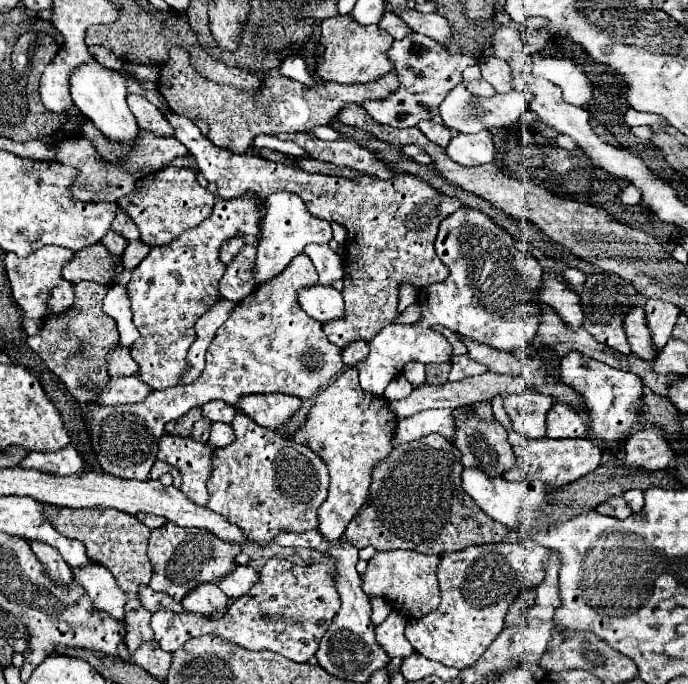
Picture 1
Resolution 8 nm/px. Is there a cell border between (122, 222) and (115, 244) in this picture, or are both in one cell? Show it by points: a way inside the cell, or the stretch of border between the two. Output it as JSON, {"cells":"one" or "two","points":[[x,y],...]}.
{"cells":"two","points":[[111,229],[113,229],[113,232],[117,232],[117,234],[120,234],[123,238],[125,238],[125,240],[127,240],[128,243]]}

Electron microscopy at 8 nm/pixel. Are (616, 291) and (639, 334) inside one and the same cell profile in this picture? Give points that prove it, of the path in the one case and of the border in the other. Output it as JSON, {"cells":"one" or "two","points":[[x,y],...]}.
{"cells":"two","points":[[632,353],[628,341],[628,336],[625,332],[624,321],[626,318],[626,313],[629,313],[630,309],[633,309],[634,307]]}

